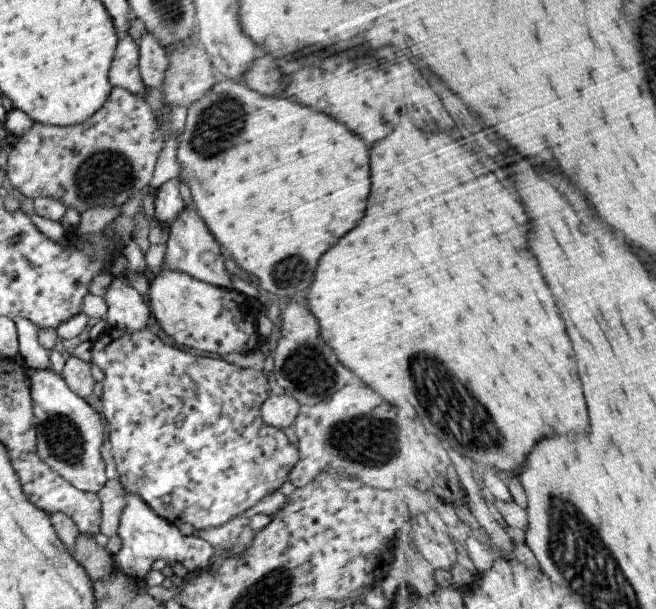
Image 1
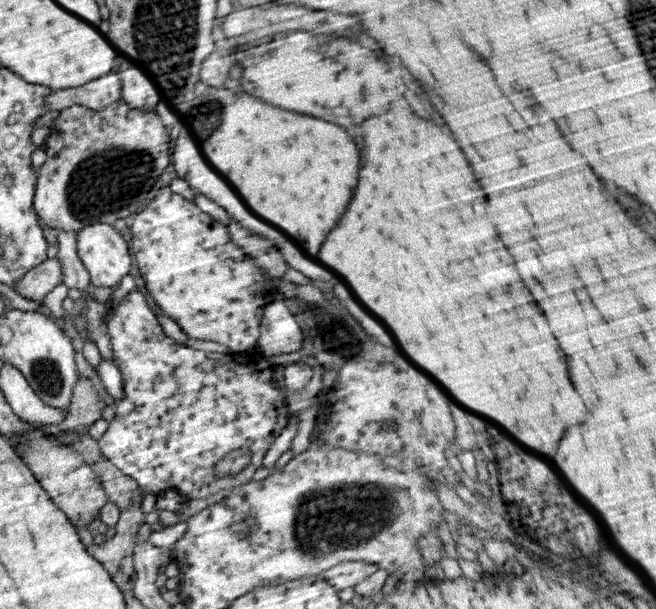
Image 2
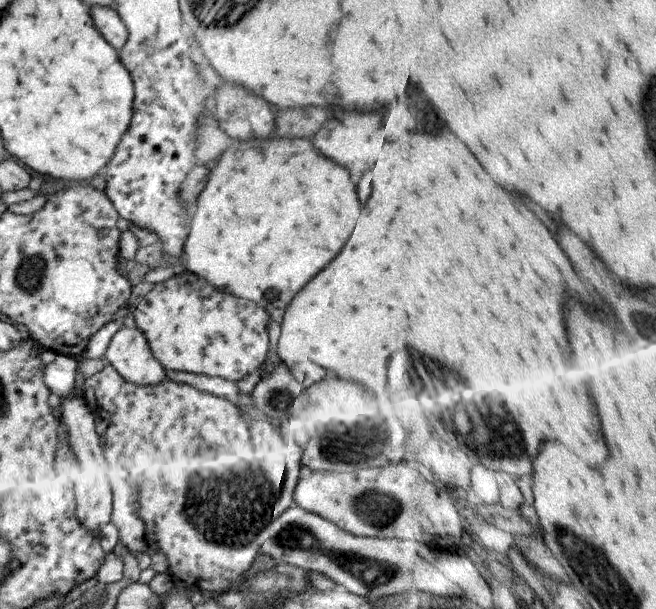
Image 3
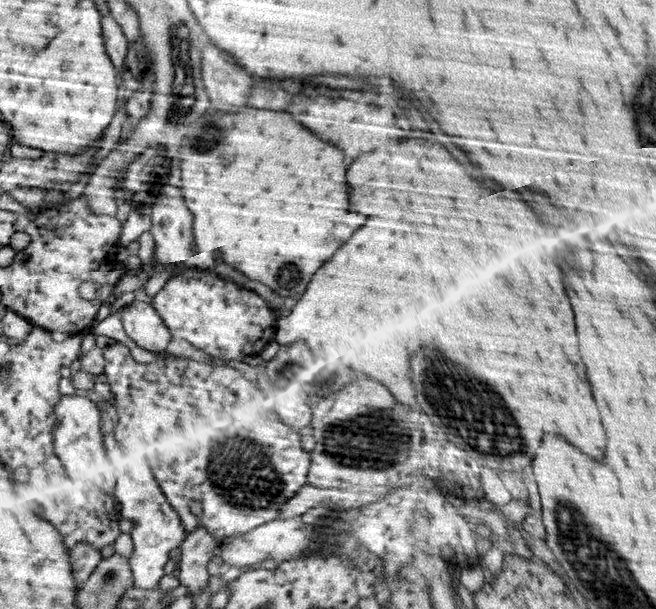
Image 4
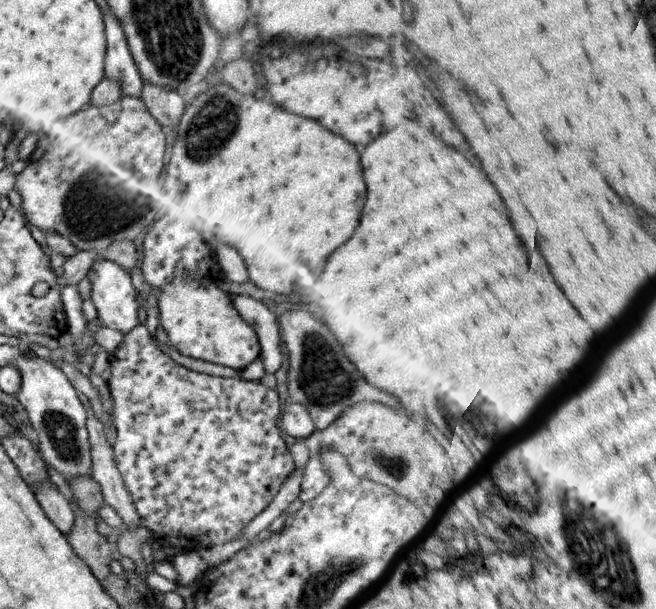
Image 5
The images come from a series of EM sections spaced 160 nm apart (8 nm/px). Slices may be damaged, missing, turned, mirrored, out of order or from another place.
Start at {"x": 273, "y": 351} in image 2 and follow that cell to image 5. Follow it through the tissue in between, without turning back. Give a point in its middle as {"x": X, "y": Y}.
{"x": 256, "y": 314}

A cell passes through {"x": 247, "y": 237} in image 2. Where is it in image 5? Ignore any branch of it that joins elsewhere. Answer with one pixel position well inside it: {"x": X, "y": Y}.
{"x": 321, "y": 378}

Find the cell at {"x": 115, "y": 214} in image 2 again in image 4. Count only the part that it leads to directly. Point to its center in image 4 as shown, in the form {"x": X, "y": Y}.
{"x": 52, "y": 171}

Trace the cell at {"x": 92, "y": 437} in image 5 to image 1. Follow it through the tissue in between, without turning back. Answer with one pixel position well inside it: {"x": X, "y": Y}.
{"x": 76, "y": 374}

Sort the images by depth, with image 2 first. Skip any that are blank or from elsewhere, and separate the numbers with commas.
2, 5, 1, 4, 3

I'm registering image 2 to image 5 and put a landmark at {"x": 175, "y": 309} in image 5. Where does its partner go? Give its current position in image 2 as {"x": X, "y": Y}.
{"x": 177, "y": 282}

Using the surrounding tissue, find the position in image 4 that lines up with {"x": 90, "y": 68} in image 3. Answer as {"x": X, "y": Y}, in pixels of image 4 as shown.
{"x": 85, "y": 60}

